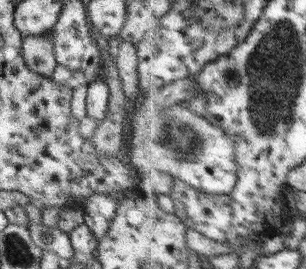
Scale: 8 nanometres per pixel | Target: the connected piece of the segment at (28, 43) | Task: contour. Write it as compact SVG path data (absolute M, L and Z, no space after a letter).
M28 35L21 40L21 57L24 64L40 76L51 77L56 59L53 44L44 36Z

